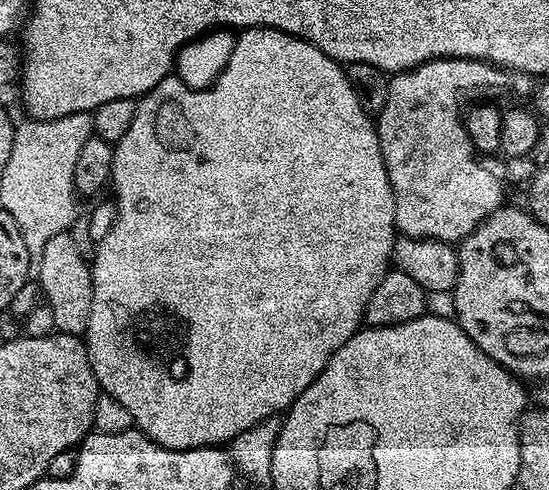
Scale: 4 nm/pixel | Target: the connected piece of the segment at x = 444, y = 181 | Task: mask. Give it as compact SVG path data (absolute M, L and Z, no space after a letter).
M438 57L435 61L427 61L417 67L417 69L408 69L404 73L398 73L388 78L388 90L386 91L386 103L378 115L375 122L376 134L382 147L382 159L386 163L386 175L390 179L390 187L394 191L394 215L396 216L397 230L406 237L425 237L435 241L446 241L449 243L459 243L473 233L480 226L481 221L485 221L494 210L501 208L504 201L505 182L495 177L480 160L474 152L470 139L462 131L462 123L454 112L454 103L462 94L460 88L460 77L482 77L478 79L488 79L484 77L501 76L502 70L499 65L492 65L488 61L475 61L465 57Z

